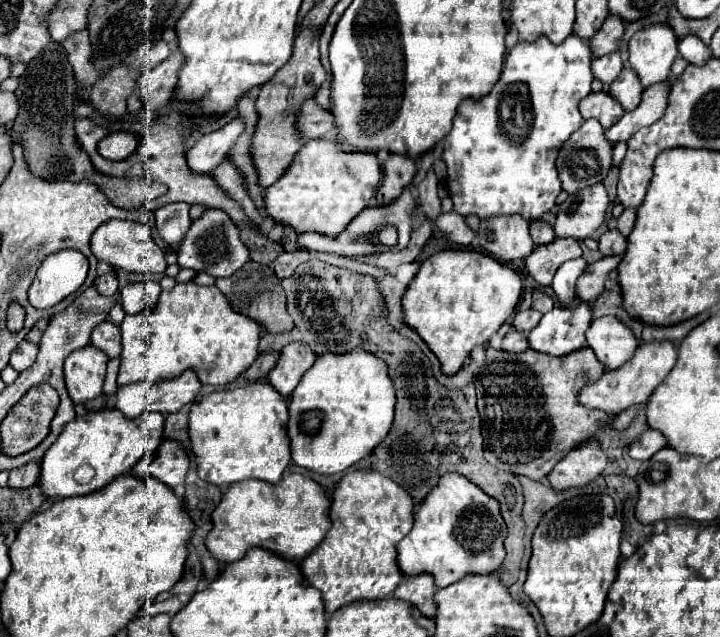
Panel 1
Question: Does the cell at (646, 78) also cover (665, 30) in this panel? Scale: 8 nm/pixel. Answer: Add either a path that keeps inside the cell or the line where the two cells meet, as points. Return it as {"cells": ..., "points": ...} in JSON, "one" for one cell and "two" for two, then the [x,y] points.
{"cells":"one","points":[[649,77]]}

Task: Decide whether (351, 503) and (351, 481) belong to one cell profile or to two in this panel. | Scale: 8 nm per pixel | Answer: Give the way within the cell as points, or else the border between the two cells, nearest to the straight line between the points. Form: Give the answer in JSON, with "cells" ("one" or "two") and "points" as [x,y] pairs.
{"cells":"one","points":[[345,488]]}

